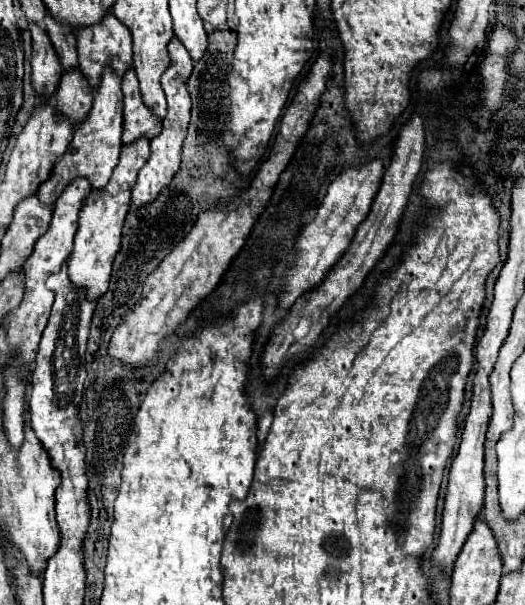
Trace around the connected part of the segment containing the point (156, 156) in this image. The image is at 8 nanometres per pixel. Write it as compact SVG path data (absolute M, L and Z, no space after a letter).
M176 38L170 40L168 52L170 52L170 66L162 74L162 88L164 88L164 94L168 100L168 114L162 120L160 136L152 138L152 142L150 142L152 154L146 160L144 168L138 172L136 186L132 188L132 204L134 206L144 206L144 204L152 202L180 168L180 148L182 148L182 140L186 136L188 122L190 122L190 94L186 88L186 80L192 72L192 58L188 56L188 50L184 48L184 44L180 44L180 40L176 40Z

